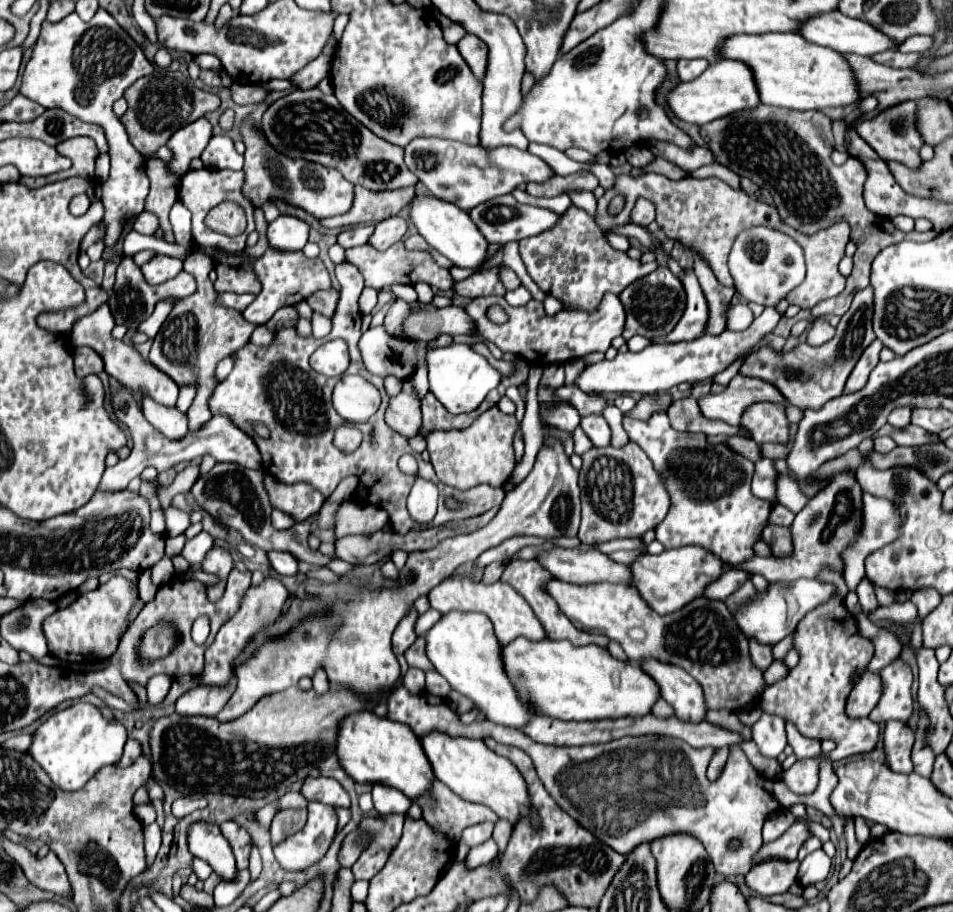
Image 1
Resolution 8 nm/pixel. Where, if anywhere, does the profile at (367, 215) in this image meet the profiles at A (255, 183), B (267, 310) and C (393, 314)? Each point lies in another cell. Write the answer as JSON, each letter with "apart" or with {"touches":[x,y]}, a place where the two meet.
{"A":{"touches":[347,210]},"B":"apart","C":"apart"}

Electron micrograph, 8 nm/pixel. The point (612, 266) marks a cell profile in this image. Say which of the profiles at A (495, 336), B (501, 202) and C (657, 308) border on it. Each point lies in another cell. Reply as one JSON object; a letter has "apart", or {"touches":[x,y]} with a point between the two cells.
{"A":{"touches":[597,304]},"B":{"touches":[542,232]},"C":{"touches":[637,280]}}

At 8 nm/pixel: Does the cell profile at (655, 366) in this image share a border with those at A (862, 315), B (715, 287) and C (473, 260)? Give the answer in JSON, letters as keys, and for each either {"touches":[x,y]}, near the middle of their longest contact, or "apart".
{"A":{"touches":[751,350]},"B":{"touches":[714,334]},"C":"apart"}

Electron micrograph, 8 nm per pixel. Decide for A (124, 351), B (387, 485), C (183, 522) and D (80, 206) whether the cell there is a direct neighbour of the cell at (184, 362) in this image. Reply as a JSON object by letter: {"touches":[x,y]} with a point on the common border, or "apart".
{"A":{"touches":[161,371]},"B":{"touches":[209,398]},"C":"apart","D":"apart"}

